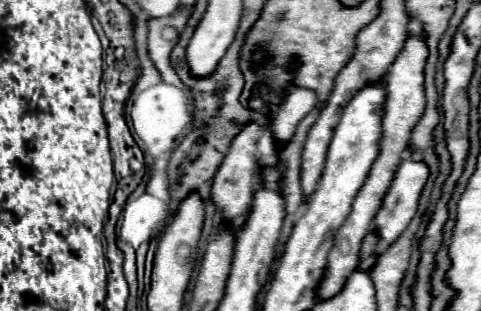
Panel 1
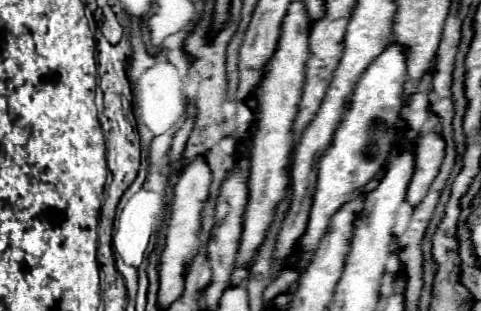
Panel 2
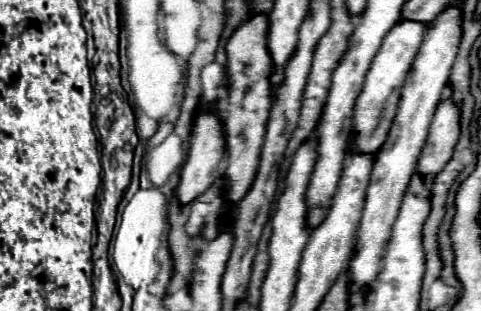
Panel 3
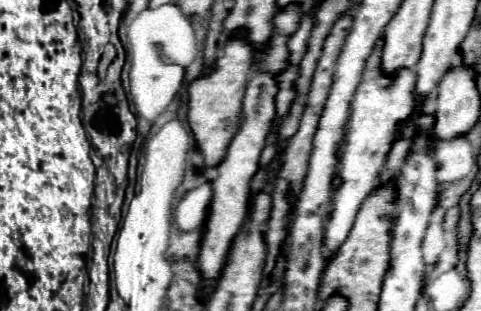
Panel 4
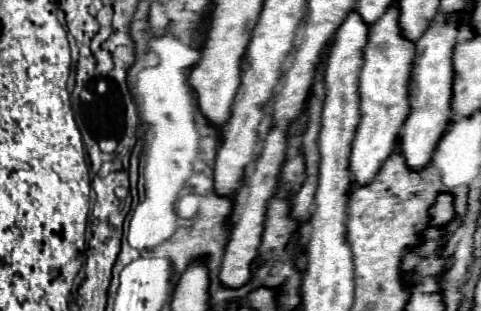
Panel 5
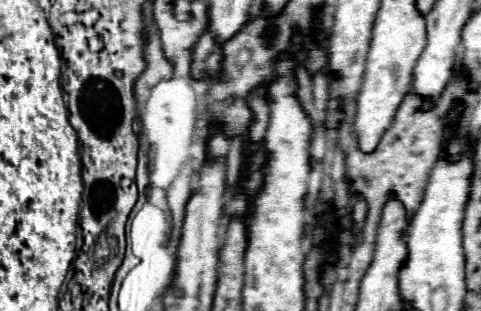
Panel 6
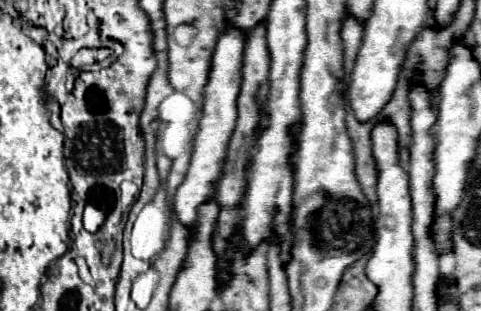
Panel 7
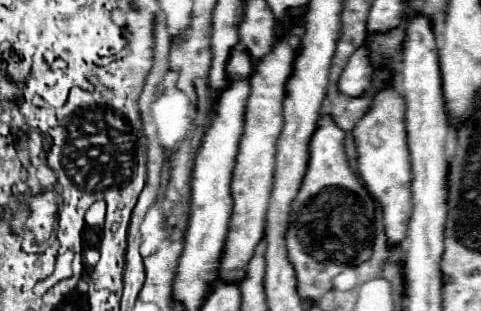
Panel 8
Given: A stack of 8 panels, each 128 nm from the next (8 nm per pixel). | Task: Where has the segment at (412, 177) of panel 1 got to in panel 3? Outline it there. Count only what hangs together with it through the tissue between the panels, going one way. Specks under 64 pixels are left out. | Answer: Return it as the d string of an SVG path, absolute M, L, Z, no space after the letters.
M452 98L438 104L422 158L418 160L418 172L422 176L438 174L450 160L454 146L460 140L460 116L460 104L456 104Z

